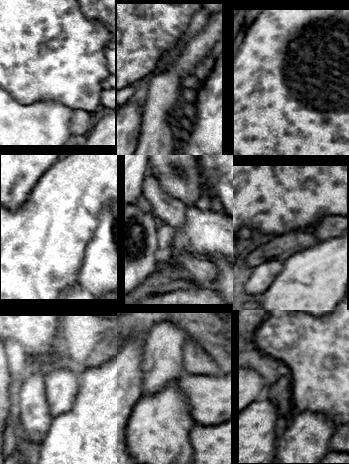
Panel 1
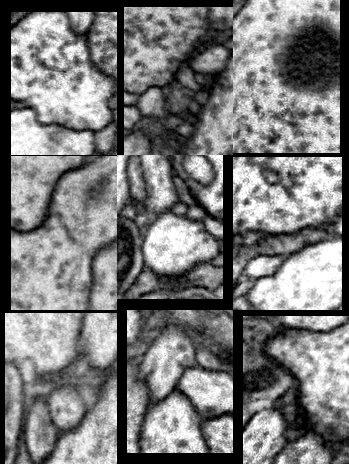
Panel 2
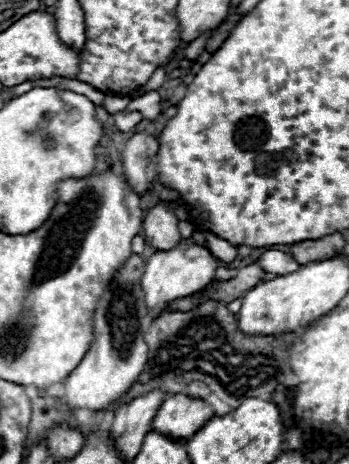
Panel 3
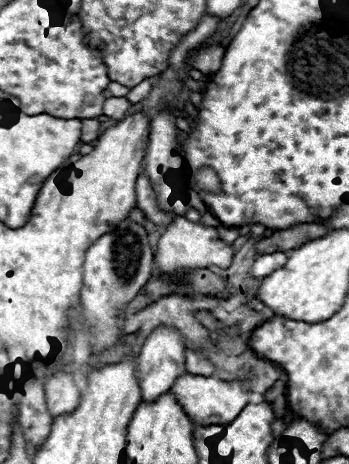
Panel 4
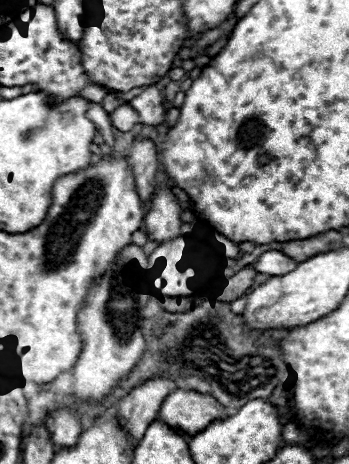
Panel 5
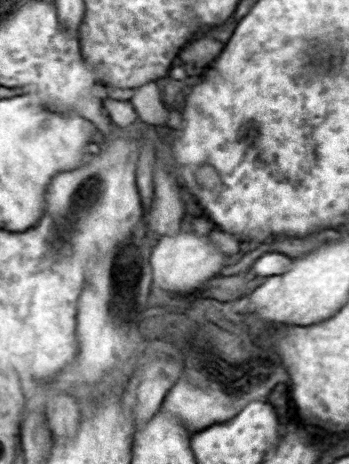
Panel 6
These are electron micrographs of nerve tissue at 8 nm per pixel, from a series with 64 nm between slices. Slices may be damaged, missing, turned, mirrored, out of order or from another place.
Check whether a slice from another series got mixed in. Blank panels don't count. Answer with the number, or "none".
none

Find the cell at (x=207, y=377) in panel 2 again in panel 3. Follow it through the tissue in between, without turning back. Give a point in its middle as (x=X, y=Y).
(x=181, y=417)

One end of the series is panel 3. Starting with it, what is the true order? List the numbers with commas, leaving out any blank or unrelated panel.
3, 5, 6, 2, 4, 1

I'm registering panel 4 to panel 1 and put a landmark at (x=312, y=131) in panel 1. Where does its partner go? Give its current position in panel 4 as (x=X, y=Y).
(x=311, y=122)

